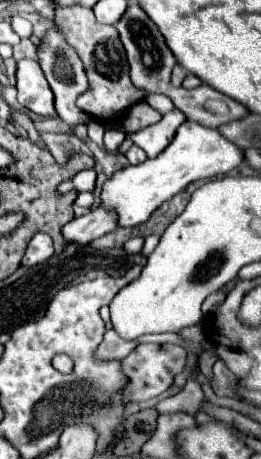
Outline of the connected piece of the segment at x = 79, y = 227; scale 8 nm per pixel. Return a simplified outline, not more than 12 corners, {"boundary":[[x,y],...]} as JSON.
{"boundary":[[95,207],[63,225],[67,245],[89,245],[115,229],[115,217]]}

